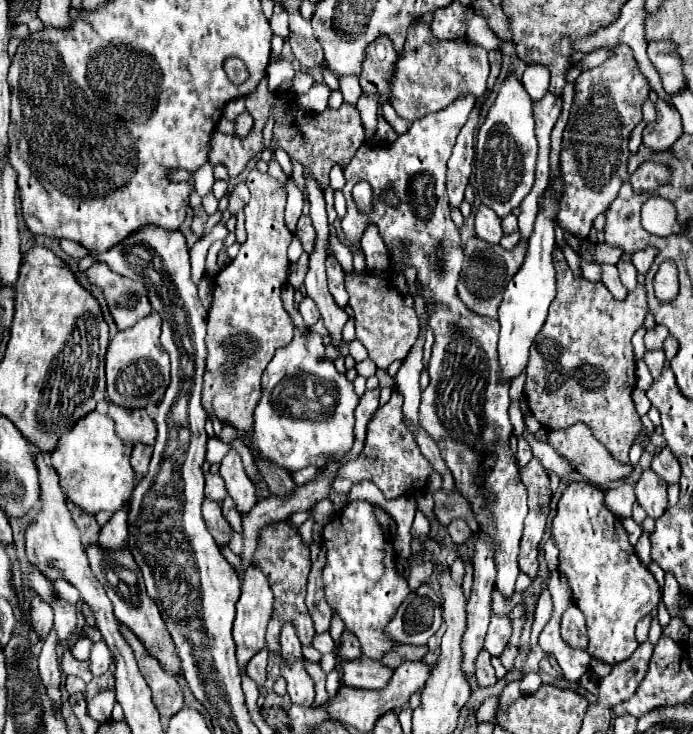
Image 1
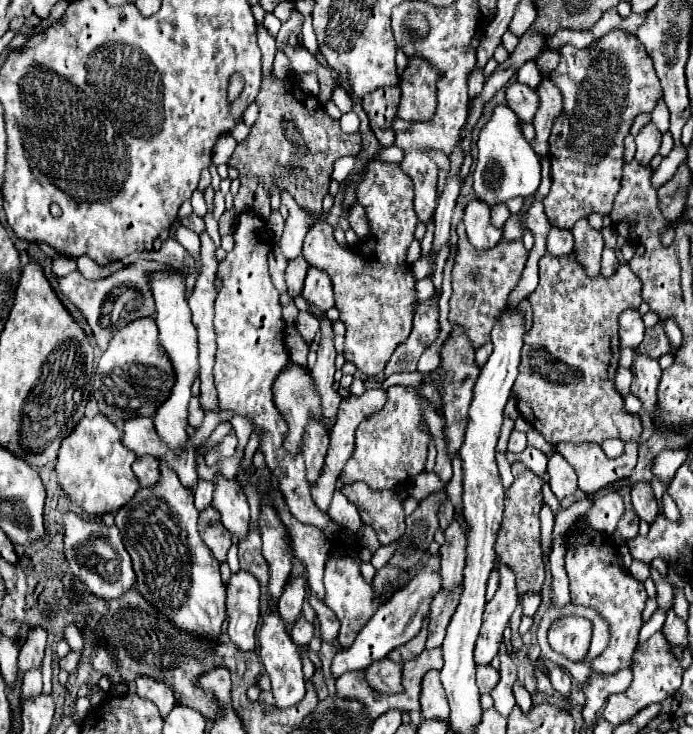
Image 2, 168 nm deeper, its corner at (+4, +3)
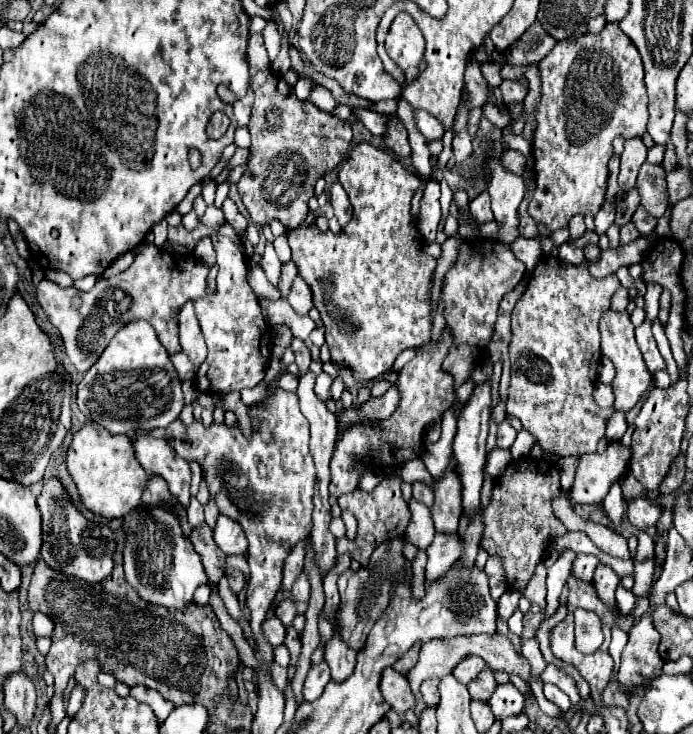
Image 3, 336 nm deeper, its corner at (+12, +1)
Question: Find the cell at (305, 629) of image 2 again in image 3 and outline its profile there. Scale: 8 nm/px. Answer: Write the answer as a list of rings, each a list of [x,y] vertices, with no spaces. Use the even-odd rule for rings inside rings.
[[[268,618],[264,622],[264,636],[272,646],[280,646],[286,640],[286,626],[278,618]]]

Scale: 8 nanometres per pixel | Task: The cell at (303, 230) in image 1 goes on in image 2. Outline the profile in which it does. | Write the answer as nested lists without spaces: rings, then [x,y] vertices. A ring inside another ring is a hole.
[[[370,160],[360,170],[360,184],[356,186],[356,196],[367,214],[370,234],[367,240],[362,240],[356,248],[342,248],[330,230],[326,220],[318,220],[304,238],[304,258],[310,266],[324,270],[330,276],[334,288],[336,308],[340,312],[340,320],[346,324],[346,340],[344,340],[344,358],[352,362],[362,374],[376,376],[380,374],[388,360],[392,358],[398,344],[402,344],[410,330],[414,318],[414,302],[416,302],[416,278],[412,276],[410,264],[406,262],[406,252],[410,242],[414,240],[414,228],[418,216],[414,212],[414,184],[412,180],[400,170],[400,164],[388,164],[382,160]]]

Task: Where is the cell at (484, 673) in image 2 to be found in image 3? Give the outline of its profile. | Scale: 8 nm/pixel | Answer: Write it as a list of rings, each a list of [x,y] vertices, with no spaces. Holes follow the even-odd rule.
[[[482,670],[470,684],[468,684],[468,690],[470,690],[470,696],[472,700],[488,700],[496,688],[496,680],[494,680],[494,674],[492,670]]]

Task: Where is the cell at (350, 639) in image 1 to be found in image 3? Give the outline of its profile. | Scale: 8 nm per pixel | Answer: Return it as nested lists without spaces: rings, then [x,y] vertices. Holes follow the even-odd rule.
[[[300,574],[300,578],[294,582],[290,594],[292,594],[292,600],[308,604],[308,600],[310,600],[310,582],[308,582],[306,574]]]

